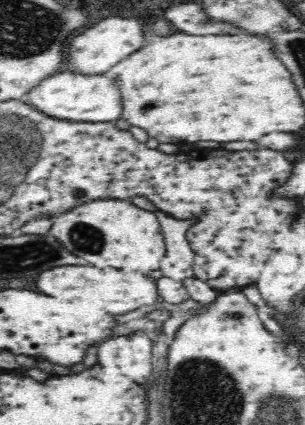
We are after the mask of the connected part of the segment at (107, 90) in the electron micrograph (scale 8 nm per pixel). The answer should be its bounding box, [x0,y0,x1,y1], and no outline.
[23,71,122,123]

